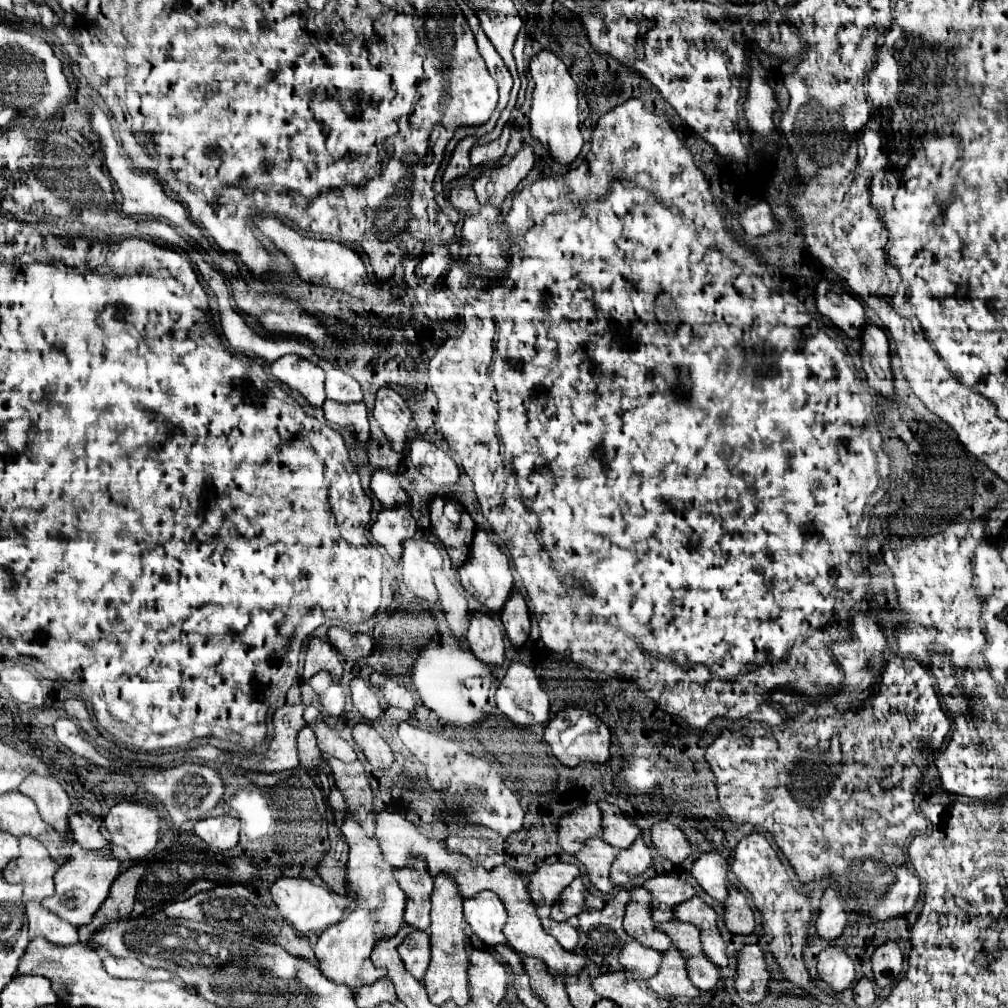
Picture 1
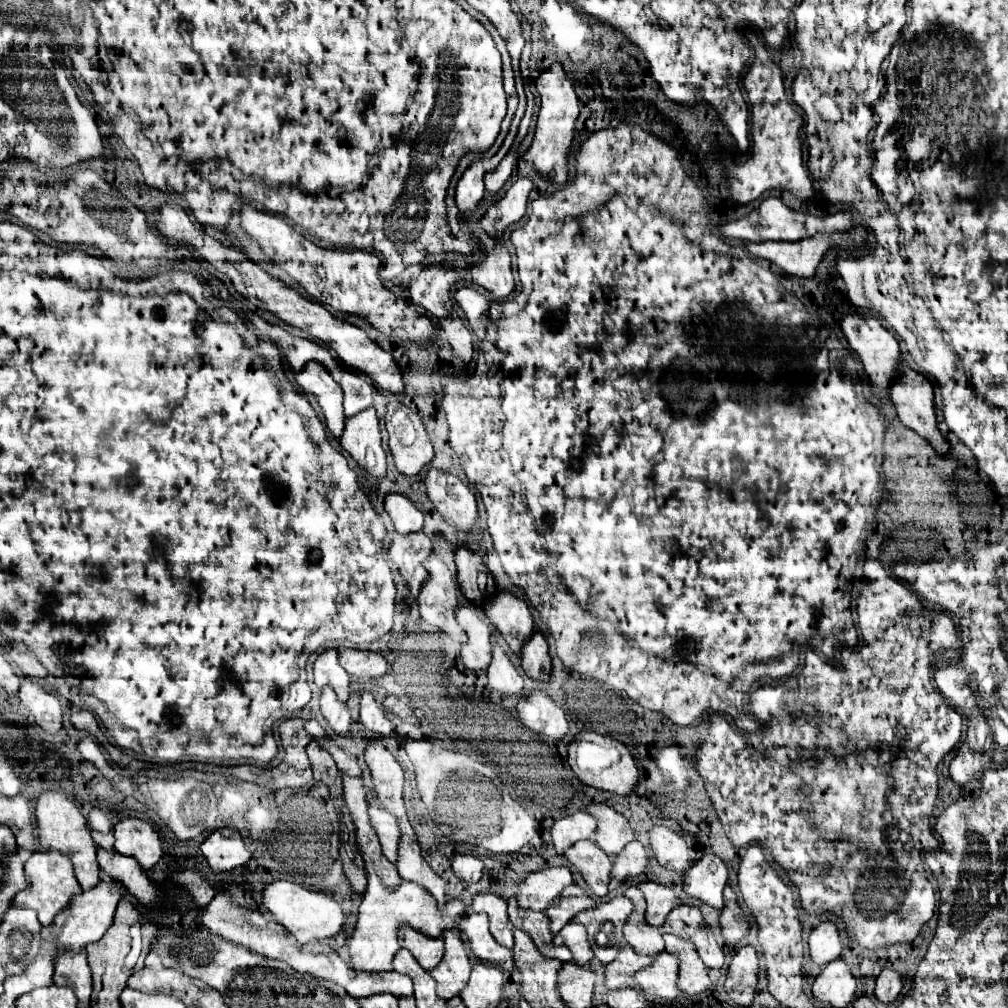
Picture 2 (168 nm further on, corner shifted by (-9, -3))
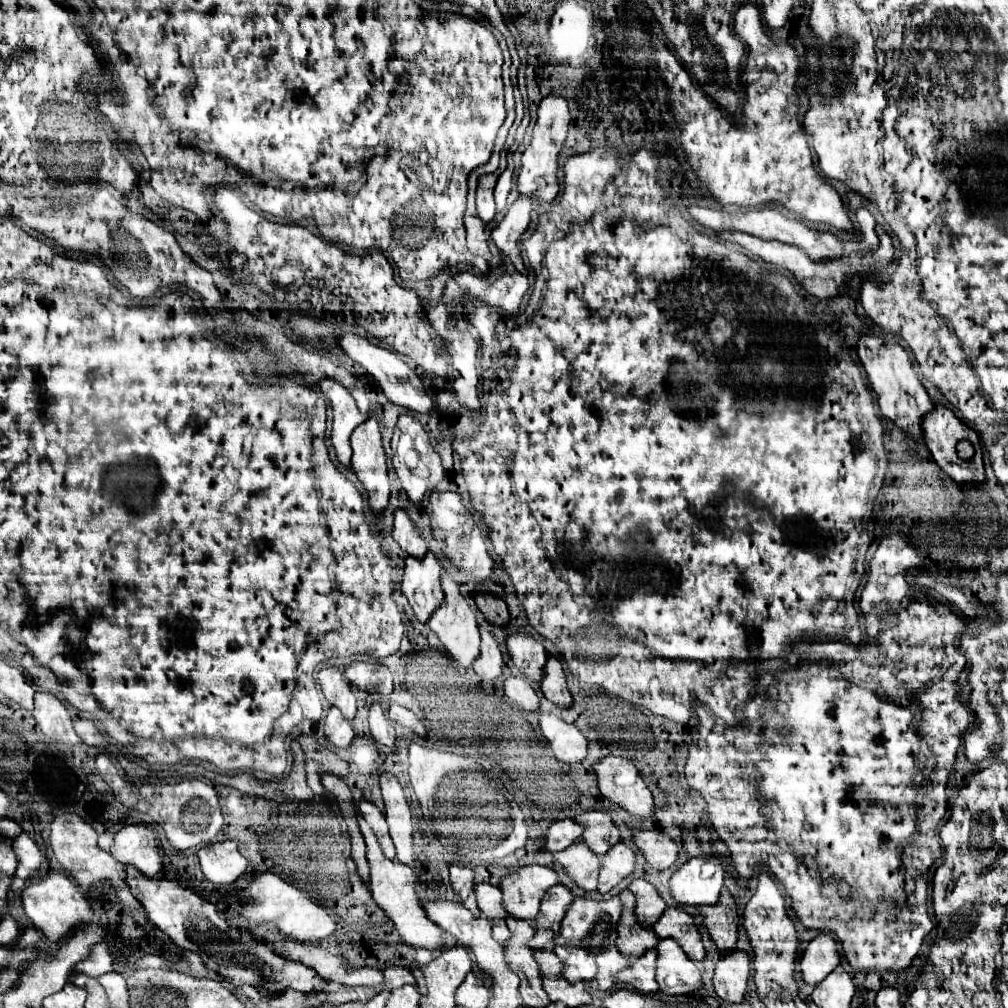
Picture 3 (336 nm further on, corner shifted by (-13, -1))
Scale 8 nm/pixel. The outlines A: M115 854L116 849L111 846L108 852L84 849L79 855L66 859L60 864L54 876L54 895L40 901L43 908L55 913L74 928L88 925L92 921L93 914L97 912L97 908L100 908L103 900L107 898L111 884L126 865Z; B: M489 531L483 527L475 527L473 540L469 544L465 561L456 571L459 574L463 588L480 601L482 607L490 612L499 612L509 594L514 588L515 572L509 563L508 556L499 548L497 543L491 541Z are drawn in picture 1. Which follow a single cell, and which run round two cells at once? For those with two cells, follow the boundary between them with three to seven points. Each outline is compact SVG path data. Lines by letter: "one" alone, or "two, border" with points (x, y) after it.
A: one
B: one

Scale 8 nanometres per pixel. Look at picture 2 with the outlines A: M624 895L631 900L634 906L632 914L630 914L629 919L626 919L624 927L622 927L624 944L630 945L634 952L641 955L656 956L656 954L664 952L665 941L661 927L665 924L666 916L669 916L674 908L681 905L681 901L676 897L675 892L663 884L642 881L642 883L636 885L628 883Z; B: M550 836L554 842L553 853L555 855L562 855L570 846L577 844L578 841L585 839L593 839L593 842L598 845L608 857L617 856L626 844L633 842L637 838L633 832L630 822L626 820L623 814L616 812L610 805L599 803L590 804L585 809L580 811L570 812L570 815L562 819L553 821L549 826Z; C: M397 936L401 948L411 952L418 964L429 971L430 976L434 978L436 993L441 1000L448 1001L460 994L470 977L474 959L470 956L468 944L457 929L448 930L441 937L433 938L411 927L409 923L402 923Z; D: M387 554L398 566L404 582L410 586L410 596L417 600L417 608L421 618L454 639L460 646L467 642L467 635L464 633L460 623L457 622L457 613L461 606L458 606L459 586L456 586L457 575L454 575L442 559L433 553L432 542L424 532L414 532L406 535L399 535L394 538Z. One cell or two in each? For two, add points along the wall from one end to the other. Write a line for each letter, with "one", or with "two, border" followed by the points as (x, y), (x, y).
A: two, border (636, 884), (645, 900), (644, 919), (660, 928)
B: two, border (584, 809), (597, 822), (593, 838)
C: two, border (442, 936), (444, 942), (443, 956), (437, 965), (429, 971)
D: two, border (432, 552), (423, 564), (428, 577), (420, 586), (417, 599)

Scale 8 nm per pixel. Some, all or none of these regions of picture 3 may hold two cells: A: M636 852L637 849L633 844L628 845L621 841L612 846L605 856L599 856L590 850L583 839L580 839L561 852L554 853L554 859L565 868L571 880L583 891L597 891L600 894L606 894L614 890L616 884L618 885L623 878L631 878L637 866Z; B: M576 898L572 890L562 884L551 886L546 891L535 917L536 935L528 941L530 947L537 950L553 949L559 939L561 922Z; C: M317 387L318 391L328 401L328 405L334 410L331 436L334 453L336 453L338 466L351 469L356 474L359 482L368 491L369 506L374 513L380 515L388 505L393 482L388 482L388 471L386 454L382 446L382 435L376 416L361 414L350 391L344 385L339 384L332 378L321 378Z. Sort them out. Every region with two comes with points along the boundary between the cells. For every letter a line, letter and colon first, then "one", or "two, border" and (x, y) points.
A: two, border (602, 856), (600, 872), (597, 877), (597, 890)
B: one
C: two, border (369, 416), (349, 435), (351, 466)

